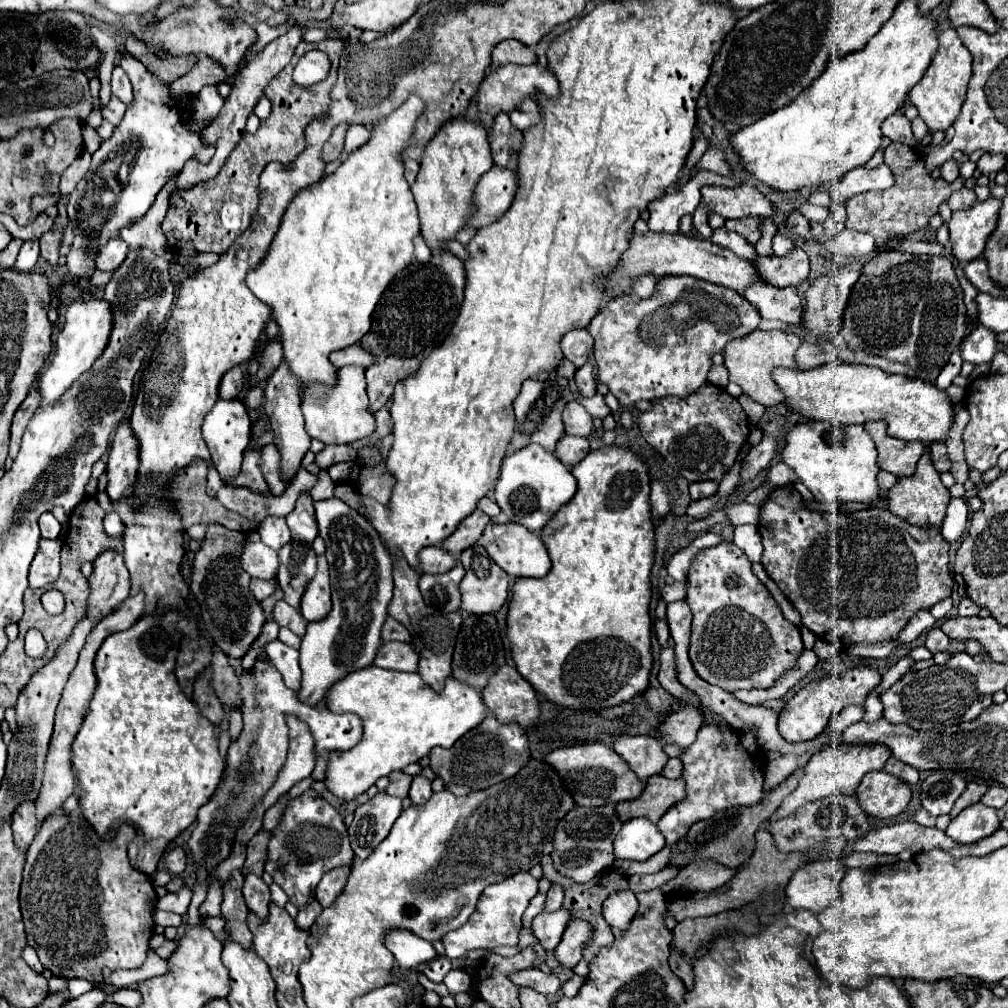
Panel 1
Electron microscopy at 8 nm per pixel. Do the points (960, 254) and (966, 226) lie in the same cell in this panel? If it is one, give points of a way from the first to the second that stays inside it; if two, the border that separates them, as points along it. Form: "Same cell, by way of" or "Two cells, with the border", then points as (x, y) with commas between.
Same cell, by way of (965, 240)

